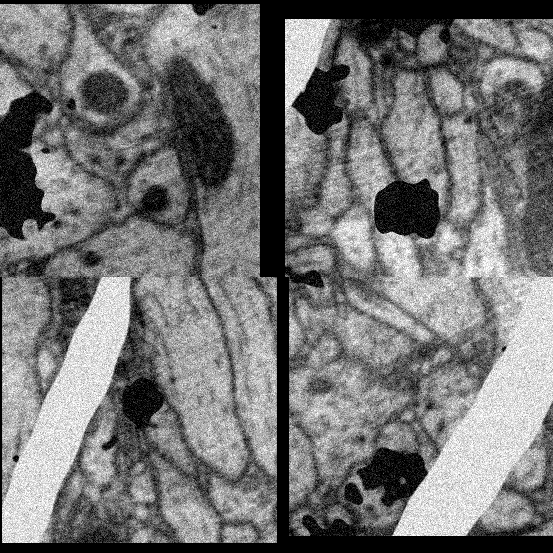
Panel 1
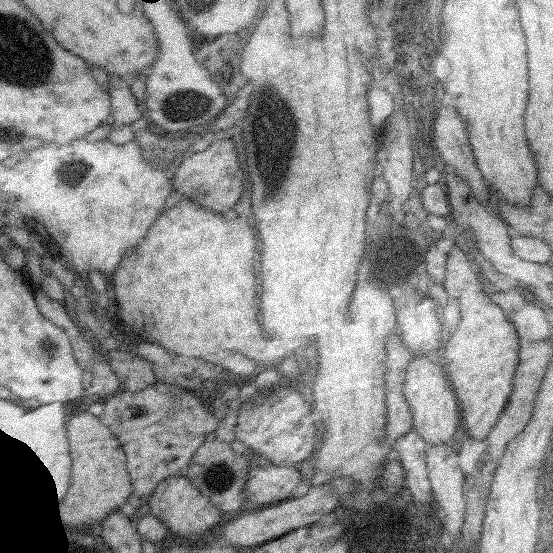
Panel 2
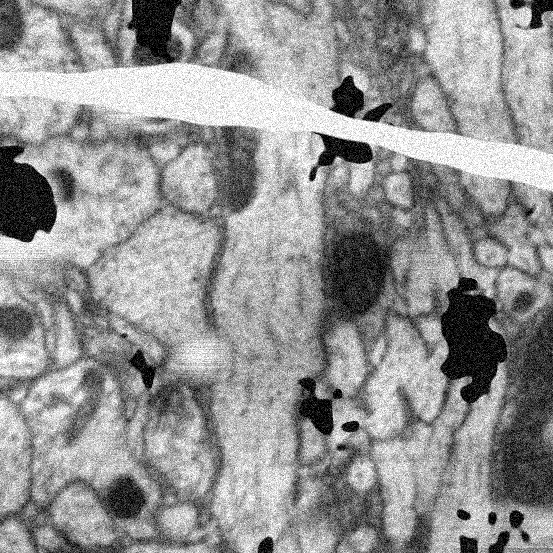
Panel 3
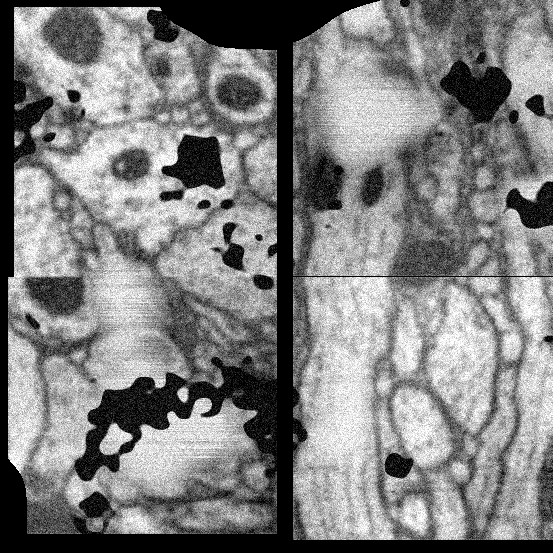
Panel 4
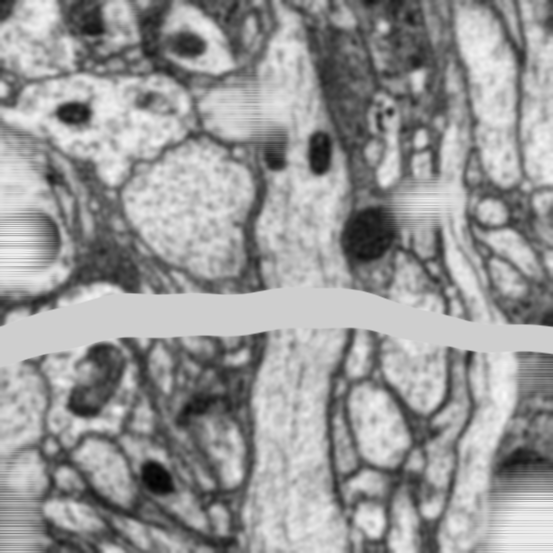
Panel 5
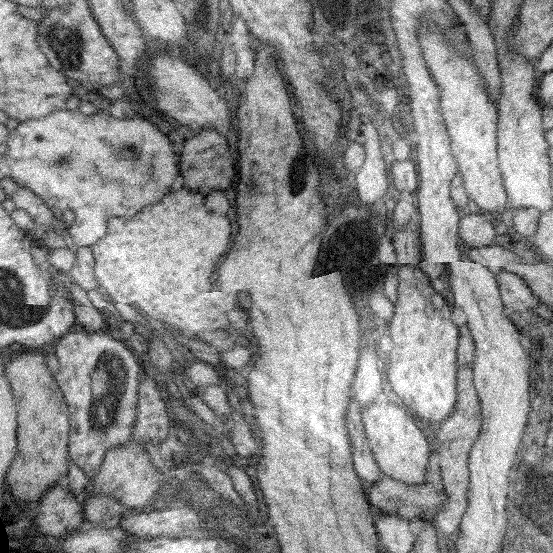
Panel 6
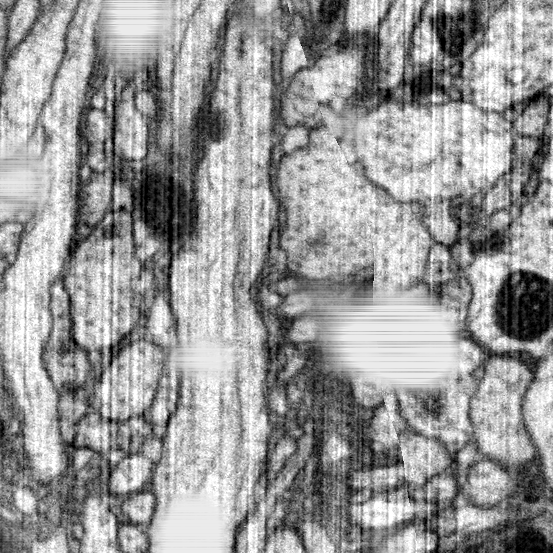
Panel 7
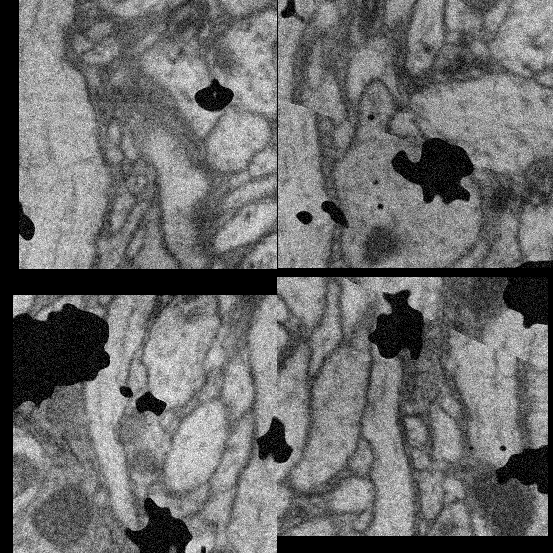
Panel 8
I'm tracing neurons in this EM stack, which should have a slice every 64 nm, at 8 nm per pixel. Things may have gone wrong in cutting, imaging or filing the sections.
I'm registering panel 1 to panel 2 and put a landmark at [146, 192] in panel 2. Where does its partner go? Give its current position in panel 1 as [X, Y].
[95, 200]

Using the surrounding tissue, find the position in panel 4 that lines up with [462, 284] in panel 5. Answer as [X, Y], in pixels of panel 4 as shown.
[523, 323]

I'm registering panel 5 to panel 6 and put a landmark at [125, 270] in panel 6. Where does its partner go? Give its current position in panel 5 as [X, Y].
[156, 213]

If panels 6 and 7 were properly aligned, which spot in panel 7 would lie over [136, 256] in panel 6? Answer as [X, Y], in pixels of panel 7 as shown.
[381, 244]

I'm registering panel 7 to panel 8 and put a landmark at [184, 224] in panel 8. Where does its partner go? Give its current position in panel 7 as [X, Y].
[337, 486]

